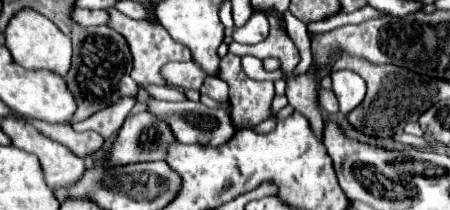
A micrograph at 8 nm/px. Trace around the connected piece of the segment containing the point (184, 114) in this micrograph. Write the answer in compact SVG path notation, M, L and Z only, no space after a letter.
M146 100L146 110L154 114L158 120L166 122L174 134L174 138L182 144L208 144L220 146L234 136L234 126L226 108L208 108L202 102L160 102L160 100Z

